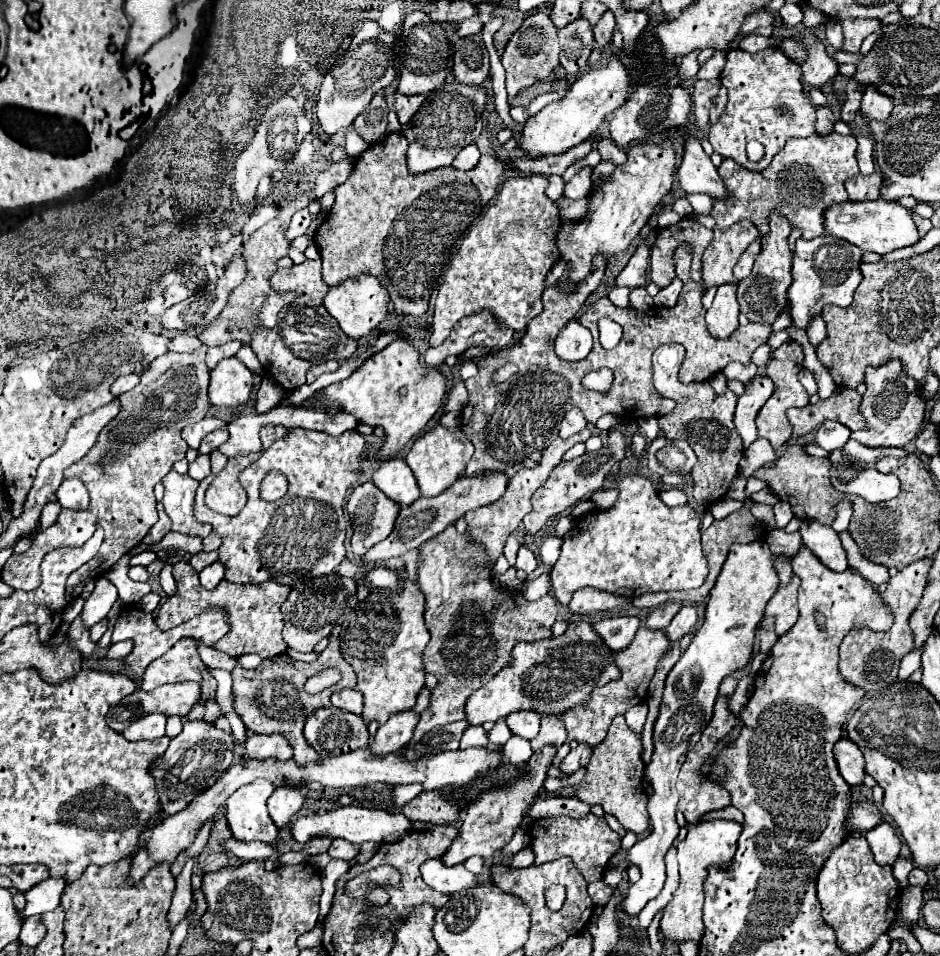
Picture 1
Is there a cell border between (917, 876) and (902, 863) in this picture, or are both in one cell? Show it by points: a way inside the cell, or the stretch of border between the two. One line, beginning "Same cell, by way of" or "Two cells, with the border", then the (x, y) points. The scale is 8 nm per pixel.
Two cells, with the border (909, 885), (907, 878), (910, 874), (910, 871), (912, 871), (912, 869), (914, 869), (915, 866)

